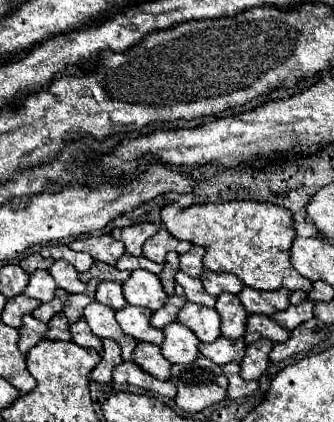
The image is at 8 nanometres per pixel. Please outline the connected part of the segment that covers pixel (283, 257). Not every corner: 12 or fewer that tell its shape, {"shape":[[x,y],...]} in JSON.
{"shape":[[170,203],[162,225],[252,289],[308,291],[284,207]]}

